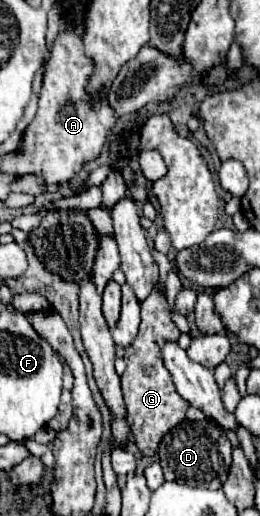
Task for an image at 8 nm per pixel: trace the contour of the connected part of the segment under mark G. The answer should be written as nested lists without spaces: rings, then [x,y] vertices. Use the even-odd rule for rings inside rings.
[[[158,285],[152,289],[148,299],[142,303],[142,325],[138,337],[132,341],[130,347],[124,349],[124,361],[126,371],[120,377],[122,379],[122,393],[126,403],[126,413],[132,427],[132,437],[136,447],[142,455],[152,457],[158,451],[158,445],[162,437],[180,421],[186,419],[188,403],[176,393],[170,373],[166,373],[164,361],[162,361],[162,347],[168,341],[178,341],[180,329],[174,325],[170,317],[170,307],[166,301],[166,291]]]

